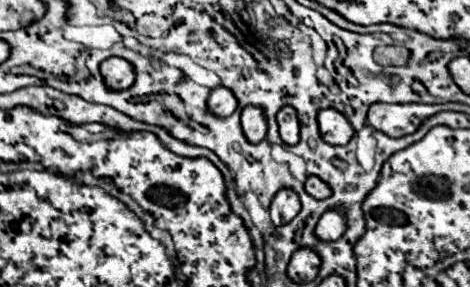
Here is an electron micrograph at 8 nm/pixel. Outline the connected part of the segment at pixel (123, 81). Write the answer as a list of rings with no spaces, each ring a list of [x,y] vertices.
[[[106,58],[100,64],[100,74],[104,78],[106,88],[110,90],[126,90],[134,82],[134,70],[132,64],[126,62],[124,58]]]

